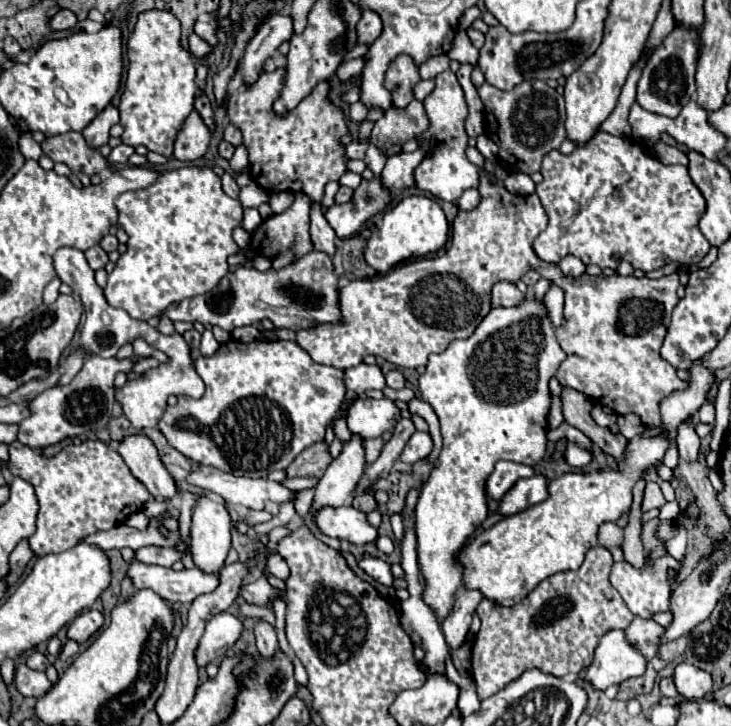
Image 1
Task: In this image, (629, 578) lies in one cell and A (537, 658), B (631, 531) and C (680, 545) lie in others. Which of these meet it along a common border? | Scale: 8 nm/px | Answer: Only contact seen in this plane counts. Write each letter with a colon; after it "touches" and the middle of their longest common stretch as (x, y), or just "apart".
A: touches (618, 592)
B: touches (633, 565)
C: touches (674, 557)

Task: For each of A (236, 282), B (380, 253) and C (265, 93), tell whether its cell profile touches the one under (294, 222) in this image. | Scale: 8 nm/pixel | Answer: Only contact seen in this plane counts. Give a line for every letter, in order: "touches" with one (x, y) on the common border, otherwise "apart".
A: touches (304, 254)
B: apart
C: touches (304, 193)

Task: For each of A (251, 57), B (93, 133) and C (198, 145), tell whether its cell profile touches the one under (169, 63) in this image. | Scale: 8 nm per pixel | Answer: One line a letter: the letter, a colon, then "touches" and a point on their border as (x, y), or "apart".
A: apart
B: touches (119, 115)
C: touches (179, 130)

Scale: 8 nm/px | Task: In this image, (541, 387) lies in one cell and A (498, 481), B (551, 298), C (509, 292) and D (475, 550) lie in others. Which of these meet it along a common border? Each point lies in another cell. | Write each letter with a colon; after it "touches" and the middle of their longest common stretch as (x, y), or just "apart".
A: touches (493, 469)
B: touches (547, 313)
C: touches (512, 306)
D: touches (460, 560)

